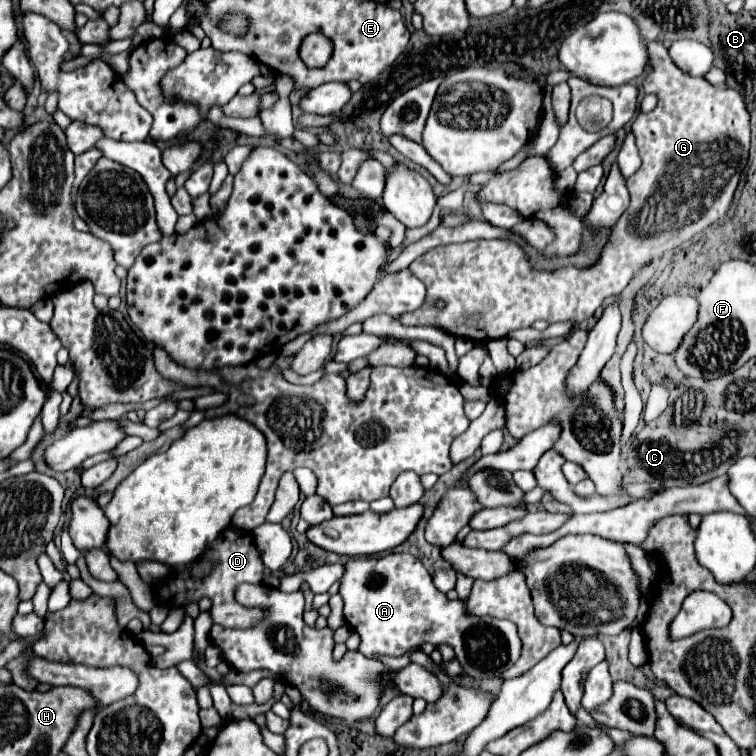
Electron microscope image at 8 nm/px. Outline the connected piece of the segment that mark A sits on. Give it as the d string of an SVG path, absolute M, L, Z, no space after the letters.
M388 554L382 558L362 558L346 562L344 576L340 578L340 596L344 598L344 618L348 626L362 636L360 652L372 656L402 656L412 648L430 642L434 646L446 642L456 650L456 656L470 678L494 678L508 670L520 658L520 636L510 620L496 620L490 616L466 616L460 600L448 600L446 594L436 590L430 572L412 554Z

